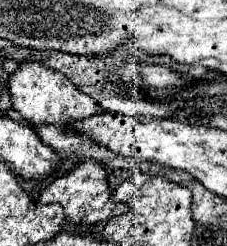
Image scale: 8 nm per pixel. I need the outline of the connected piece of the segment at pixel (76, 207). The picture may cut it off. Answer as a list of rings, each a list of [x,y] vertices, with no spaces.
[[[84,161],[84,163],[76,165],[76,169],[72,169],[68,175],[52,181],[38,197],[38,203],[50,203],[50,201],[62,205],[62,209],[66,213],[66,221],[74,223],[74,225],[80,225],[80,223],[96,225],[100,221],[108,221],[108,219],[120,217],[124,213],[124,203],[114,203],[110,199],[106,173],[104,173],[102,165],[98,165],[96,161]]]

